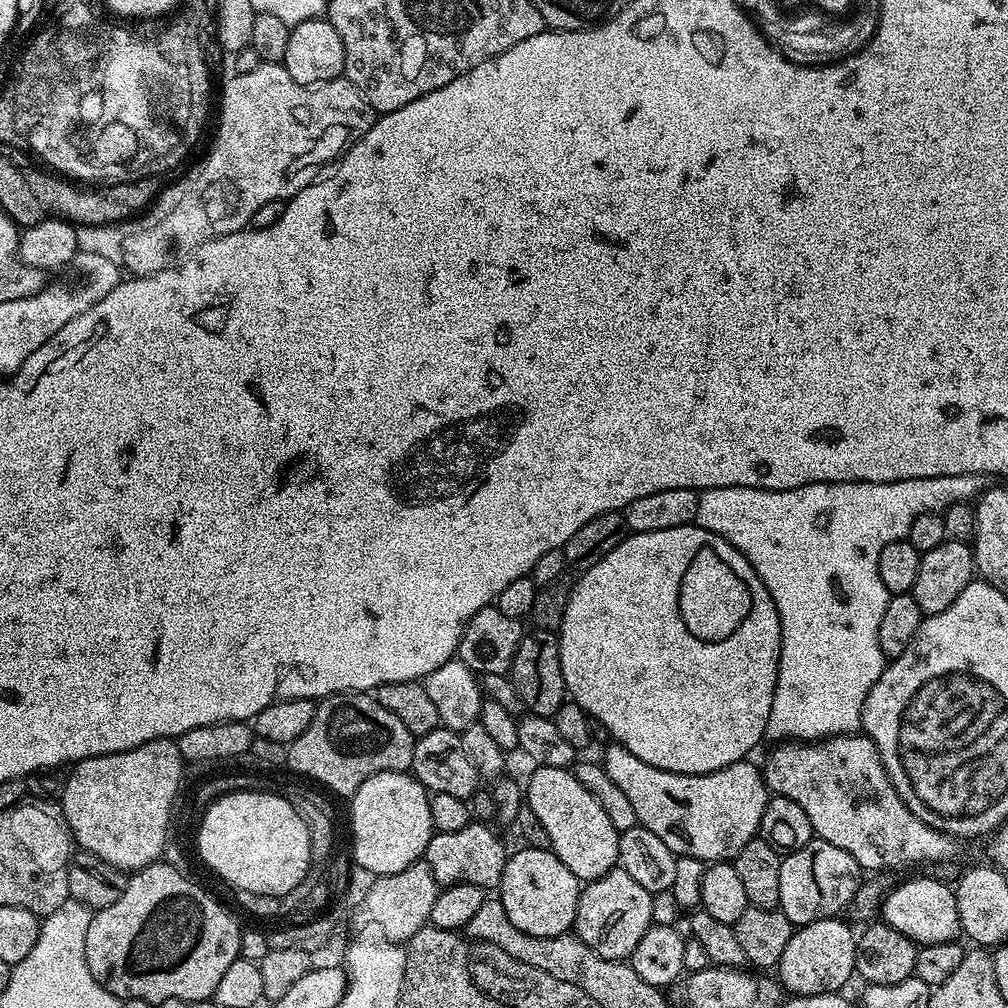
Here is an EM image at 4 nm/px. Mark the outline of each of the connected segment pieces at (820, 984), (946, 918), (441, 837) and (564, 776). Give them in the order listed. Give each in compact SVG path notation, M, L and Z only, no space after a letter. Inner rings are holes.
M833 918L830 920L819 920L797 927L793 931L790 942L786 942L786 950L782 950L782 958L778 965L778 980L789 993L797 996L817 996L827 992L839 993L840 988L848 979L853 979L856 970L856 937L848 924L843 924L843 919Z
M916 876L913 880L902 881L893 892L891 889L882 901L882 920L918 946L950 942L961 935L956 893L932 876Z
M473 822L462 830L433 834L423 859L427 860L437 885L473 884L486 890L495 889L499 885L504 873L505 844L499 835L495 836L488 828L487 823Z
M540 766L535 770L528 784L526 780L526 806L542 822L548 835L548 848L564 863L566 870L581 882L587 882L617 867L620 831L610 822L606 810L598 806L598 798L567 768Z

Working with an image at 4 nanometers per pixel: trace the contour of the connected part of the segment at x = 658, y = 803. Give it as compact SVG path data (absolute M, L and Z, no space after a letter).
M615 742L609 743L603 752L602 763L606 774L610 774L610 779L624 791L626 798L630 798L637 825L650 830L650 834L658 834L658 838L662 838L662 842L666 842L669 850L677 856L693 856L705 862L728 862L740 853L746 842L757 839L762 810L766 810L770 793L764 784L763 771L757 765L755 768L748 764L747 759L734 762L722 770L691 776L658 770L658 766L650 766L642 762L642 758L634 758L630 750Z

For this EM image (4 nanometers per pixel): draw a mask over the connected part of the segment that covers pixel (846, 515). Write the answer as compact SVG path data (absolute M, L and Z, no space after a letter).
M958 474L957 476L935 476L934 478L910 478L899 480L893 484L807 484L801 488L791 488L781 492L771 492L765 488L705 488L699 493L698 514L695 523L699 527L718 534L734 550L738 550L754 566L758 578L762 578L762 586L774 598L774 606L780 619L780 665L778 666L778 682L774 690L774 702L770 706L767 739L772 742L815 742L829 736L852 734L861 727L860 719L864 713L864 703L878 678L884 673L886 657L882 654L882 646L878 644L878 626L882 626L882 614L886 614L889 592L882 586L882 577L878 575L878 554L882 554L882 546L895 540L905 539L912 525L912 519L927 512L943 513L951 504L962 504L979 497L986 487L985 477L980 474Z

